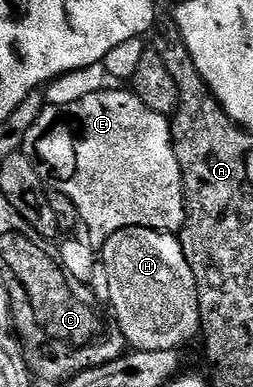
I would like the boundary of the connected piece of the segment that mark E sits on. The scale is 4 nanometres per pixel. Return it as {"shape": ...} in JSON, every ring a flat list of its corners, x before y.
{"shape":[[131,90,90,94,65,108,45,106,28,132,26,151,37,164,45,185,72,199,88,231,86,240,93,246,103,246,118,230,127,228,152,228,155,232,176,234,184,226,184,179,172,145,169,117,150,110]]}

